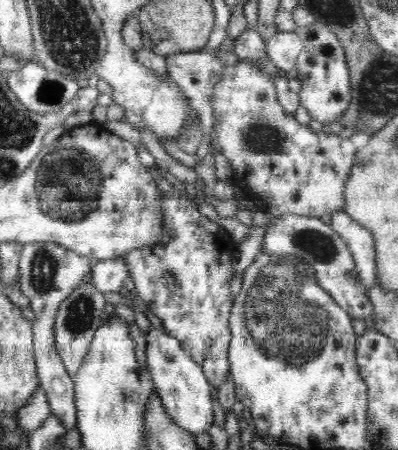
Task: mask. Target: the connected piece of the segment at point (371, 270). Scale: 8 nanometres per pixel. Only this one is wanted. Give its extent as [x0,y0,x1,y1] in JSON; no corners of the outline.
[328,209,376,293]

